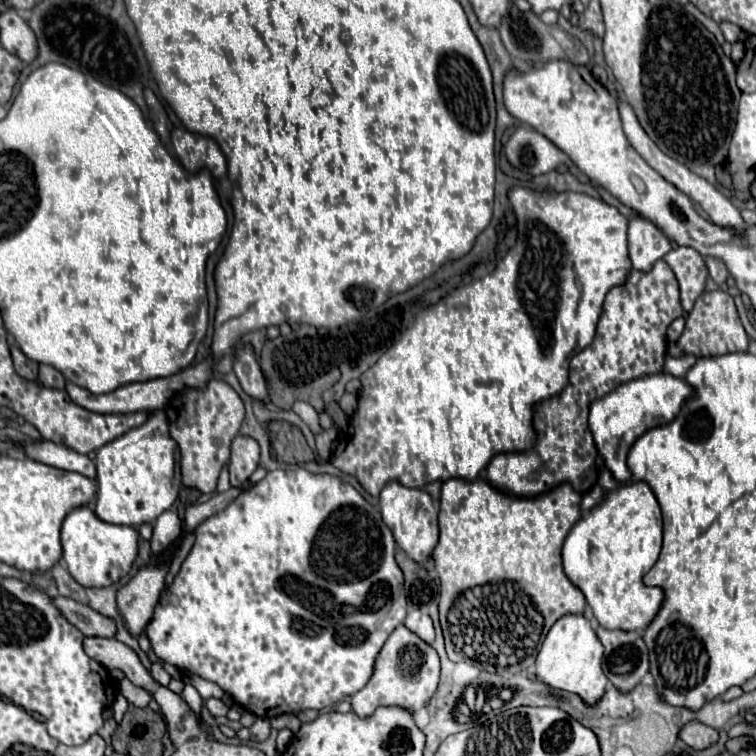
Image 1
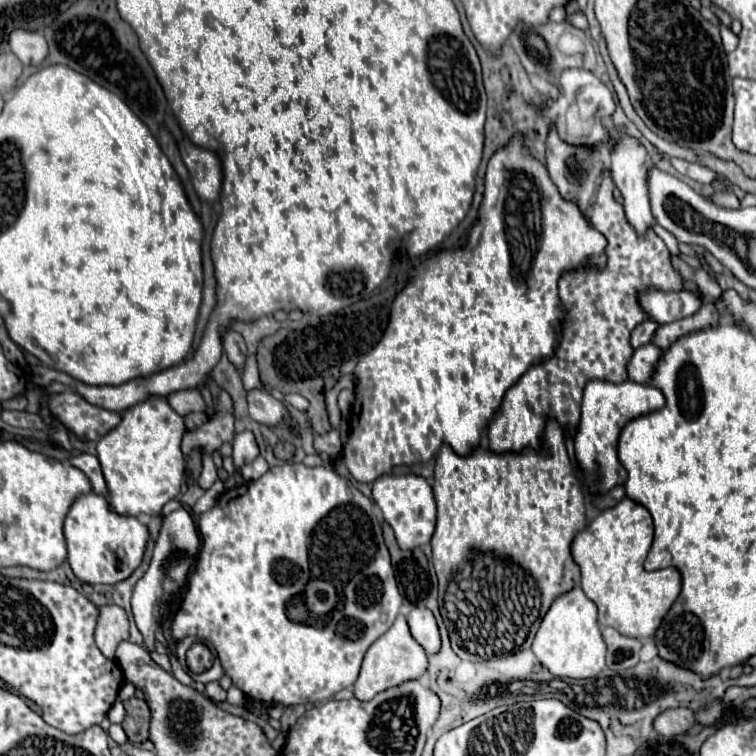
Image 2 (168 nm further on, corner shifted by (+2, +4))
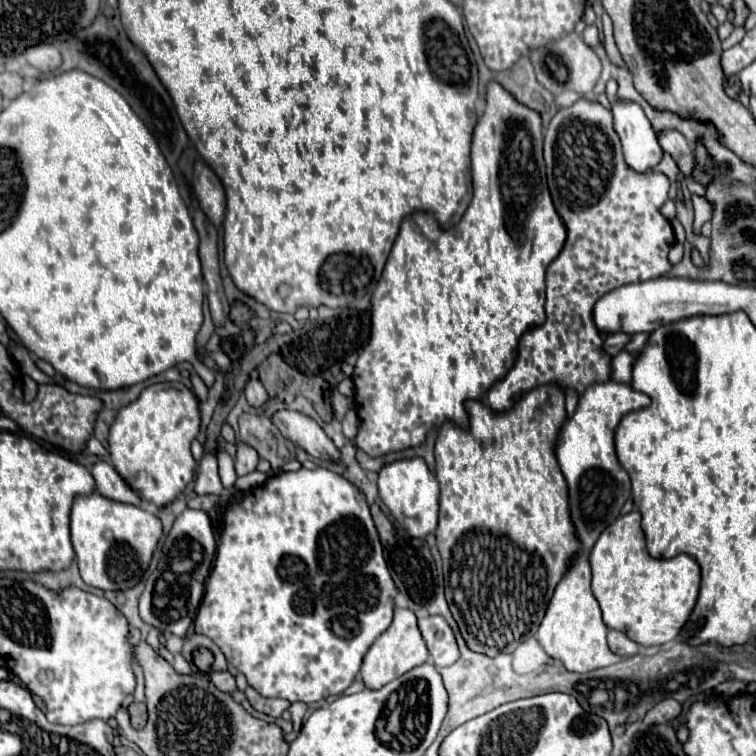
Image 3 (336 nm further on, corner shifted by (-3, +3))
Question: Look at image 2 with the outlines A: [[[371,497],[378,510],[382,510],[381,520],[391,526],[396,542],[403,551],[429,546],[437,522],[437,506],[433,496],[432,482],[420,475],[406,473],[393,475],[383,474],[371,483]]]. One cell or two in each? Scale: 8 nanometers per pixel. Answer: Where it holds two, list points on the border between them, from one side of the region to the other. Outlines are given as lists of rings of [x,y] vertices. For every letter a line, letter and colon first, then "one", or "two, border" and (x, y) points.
A: one

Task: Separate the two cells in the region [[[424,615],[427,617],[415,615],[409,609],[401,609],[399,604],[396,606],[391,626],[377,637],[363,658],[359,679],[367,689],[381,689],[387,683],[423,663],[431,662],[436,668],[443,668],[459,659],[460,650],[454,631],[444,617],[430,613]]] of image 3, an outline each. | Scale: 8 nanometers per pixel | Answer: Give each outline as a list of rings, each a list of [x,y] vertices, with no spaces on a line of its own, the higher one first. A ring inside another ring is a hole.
[[[399,604],[396,606],[391,626],[377,637],[363,658],[359,679],[367,689],[381,689],[410,669],[431,662],[426,643],[418,628],[418,618],[419,615],[415,615],[413,611],[401,609]]]
[[[436,614],[419,616],[418,628],[426,643],[431,663],[436,668],[448,667],[460,657],[454,631],[442,617]]]

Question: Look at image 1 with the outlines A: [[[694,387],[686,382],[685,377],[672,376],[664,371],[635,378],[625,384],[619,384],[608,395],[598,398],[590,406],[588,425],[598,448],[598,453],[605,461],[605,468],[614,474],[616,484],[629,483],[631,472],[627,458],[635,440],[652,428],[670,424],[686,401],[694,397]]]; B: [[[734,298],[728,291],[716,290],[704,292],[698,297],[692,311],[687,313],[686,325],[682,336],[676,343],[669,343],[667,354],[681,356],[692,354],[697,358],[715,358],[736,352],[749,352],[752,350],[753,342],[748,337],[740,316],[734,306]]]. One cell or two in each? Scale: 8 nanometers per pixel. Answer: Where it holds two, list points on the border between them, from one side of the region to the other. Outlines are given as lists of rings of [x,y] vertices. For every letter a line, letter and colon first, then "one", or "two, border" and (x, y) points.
A: one
B: one

